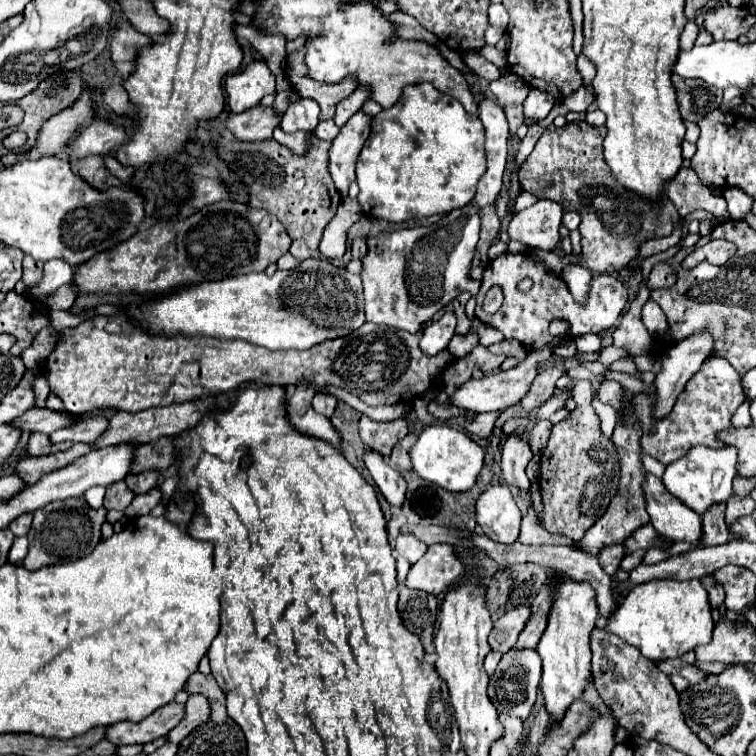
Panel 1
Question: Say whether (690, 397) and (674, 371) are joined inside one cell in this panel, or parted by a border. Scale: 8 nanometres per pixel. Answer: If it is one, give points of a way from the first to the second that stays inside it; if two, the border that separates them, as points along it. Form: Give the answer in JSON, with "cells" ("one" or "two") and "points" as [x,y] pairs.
{"cells":"two","points":[[668,413],[676,402],[676,395],[679,395],[680,391],[684,390],[685,384],[703,365]]}

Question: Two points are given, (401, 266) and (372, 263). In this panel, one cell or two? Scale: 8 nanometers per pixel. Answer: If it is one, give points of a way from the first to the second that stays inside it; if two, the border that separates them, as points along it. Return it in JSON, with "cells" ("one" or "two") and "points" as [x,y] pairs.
{"cells":"one","points":[[386,266]]}

